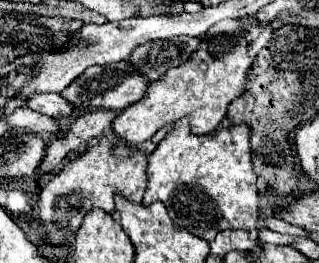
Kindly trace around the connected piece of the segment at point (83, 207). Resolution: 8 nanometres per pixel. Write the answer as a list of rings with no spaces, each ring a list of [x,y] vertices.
[[[105,135],[99,139],[97,145],[93,145],[89,151],[79,155],[77,159],[71,159],[65,163],[61,173],[53,177],[45,189],[39,195],[39,235],[43,237],[43,245],[51,247],[63,247],[67,241],[73,243],[73,237],[77,235],[77,229],[81,227],[81,221],[85,219],[85,213],[93,207],[101,207],[105,211],[115,211],[115,195],[125,197],[127,201],[141,203],[145,193],[145,167],[147,157],[143,153],[129,157],[129,159],[117,159],[113,157],[113,145],[117,137]]]

